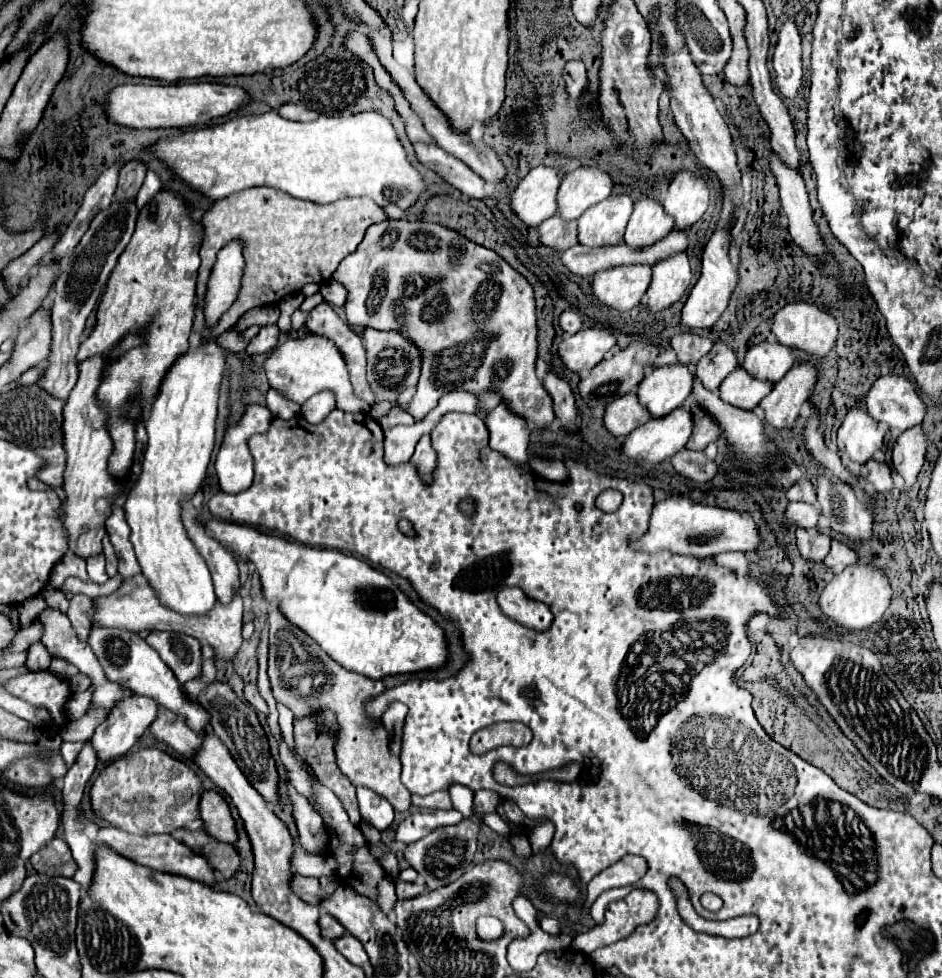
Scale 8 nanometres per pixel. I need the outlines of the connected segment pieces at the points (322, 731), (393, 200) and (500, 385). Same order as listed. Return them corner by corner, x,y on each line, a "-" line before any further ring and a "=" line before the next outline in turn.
327,708
305,716
301,720
295,720
295,750
299,756
303,756
303,760
307,760
307,764
315,770
319,782
327,788
331,788
335,792
335,796
341,800
343,808
349,814
349,820
357,826
361,816
359,816
359,806
357,806
357,798
355,798
355,786
349,782
349,778
339,770
337,760
335,760
335,744
337,744
337,732
339,732
339,724
335,720
335,714
=
275,110
261,116
233,116
213,128
199,128
195,132
161,138
151,148
151,152
157,154
157,158
161,158
161,162
165,162
165,166
179,174
185,182
215,200
231,196
245,188
271,186
295,198
311,200
317,204
327,204
353,196
367,196
379,206
395,204
401,210
409,210
427,188
419,170
407,160
405,148
399,142
391,120
379,112
359,112
347,118
319,116
313,122
293,122
281,118
=
385,220
383,224
375,224
367,230
363,244
359,244
351,256
343,258
333,280
339,280
349,290
345,314
353,326
403,330
419,344
423,352
423,370
417,392
405,408
405,412
409,412
417,422
435,408
435,400
439,400
445,390
469,390
483,394
487,388
499,390
513,412
533,420
539,428
547,426
549,420
555,418
553,398
535,376
537,308
533,286
497,252
433,222

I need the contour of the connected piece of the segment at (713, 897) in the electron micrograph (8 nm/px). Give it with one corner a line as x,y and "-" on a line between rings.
707,892
707,894
701,896
701,904
703,904
705,910
711,910
711,912
717,912
723,906
721,898
717,894
711,894
711,892

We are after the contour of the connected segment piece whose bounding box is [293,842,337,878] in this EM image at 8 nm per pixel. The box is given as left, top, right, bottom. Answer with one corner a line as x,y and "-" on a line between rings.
295,842
295,872
303,874
303,876
333,876
337,872
337,862
335,858
331,860
329,856
319,856
319,854
309,854
301,848
299,842

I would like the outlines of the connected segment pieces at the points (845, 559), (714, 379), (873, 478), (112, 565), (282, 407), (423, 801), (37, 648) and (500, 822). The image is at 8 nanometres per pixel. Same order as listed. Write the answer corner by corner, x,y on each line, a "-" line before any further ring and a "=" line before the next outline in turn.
833,540
831,542
831,550
825,558
825,564
833,570
843,570
845,566
849,564
855,564
857,562
857,554
855,550
851,550
847,544
843,544
841,540
=
715,342
713,348
697,362
697,378
703,382
703,386
711,392
715,392
725,376
737,368
737,356
731,346
=
871,458
869,462
865,462
861,466
861,476
877,490
877,492
889,492
893,488
893,480
891,480
891,470
885,462
879,462
875,458
=
107,536
103,540
103,552
105,552
105,558
107,558
107,574
109,574
109,578
113,578
117,574
117,556
115,556
115,550
113,550
=
269,390
269,394
267,394
267,408
271,410
271,414
275,418
281,418
281,420
291,420
293,416
301,414
301,406
299,404
283,398
275,390
=
447,790
429,794
429,796
425,796
425,798
413,796
413,804
415,804
415,806
421,806
421,808
435,808
435,810
451,810
451,808
453,808
=
41,642
31,644
29,658
25,662
29,666
29,670
43,670
43,668
49,666
49,662
51,662
51,654
47,652
47,648
=
496,812
485,814
482,819
485,825
498,834
509,835
511,832
509,825

